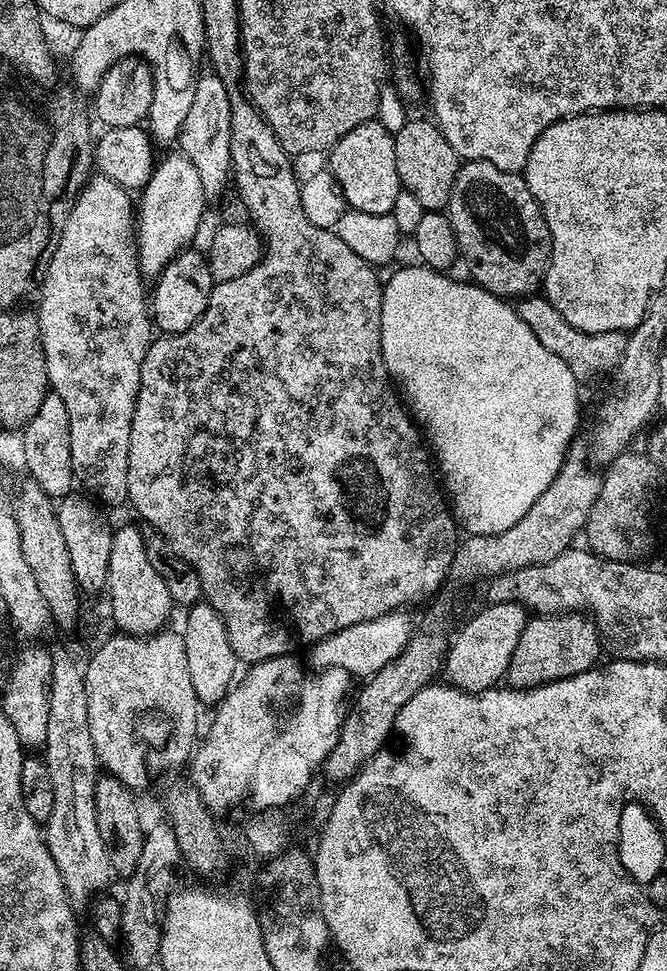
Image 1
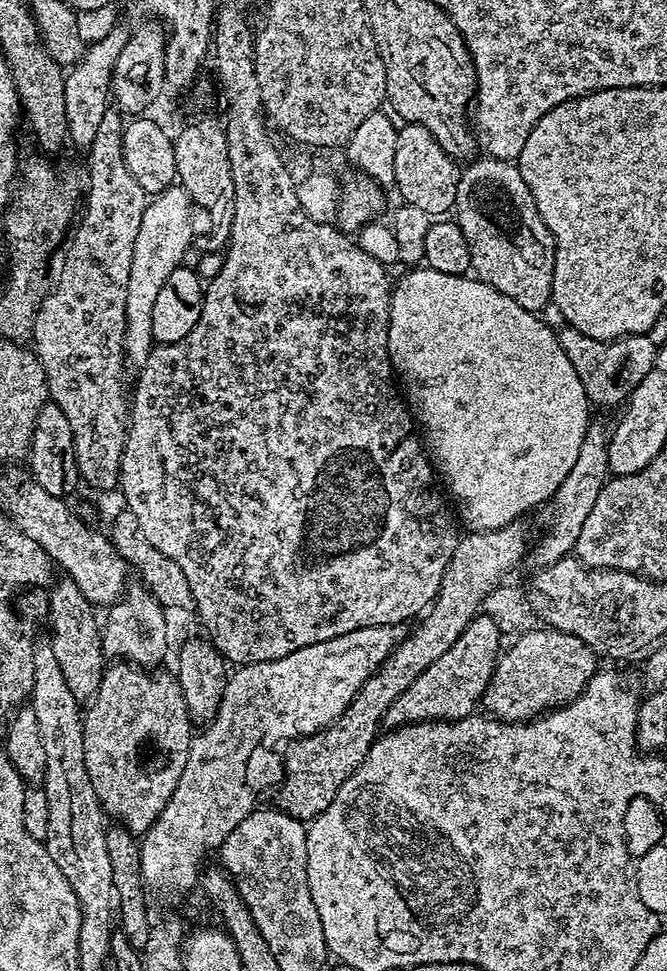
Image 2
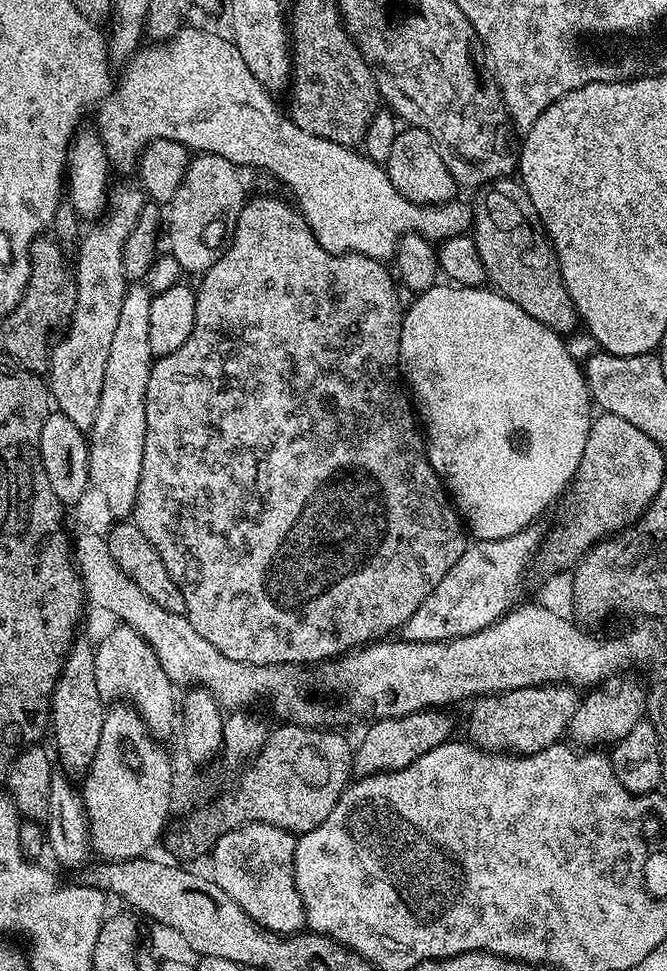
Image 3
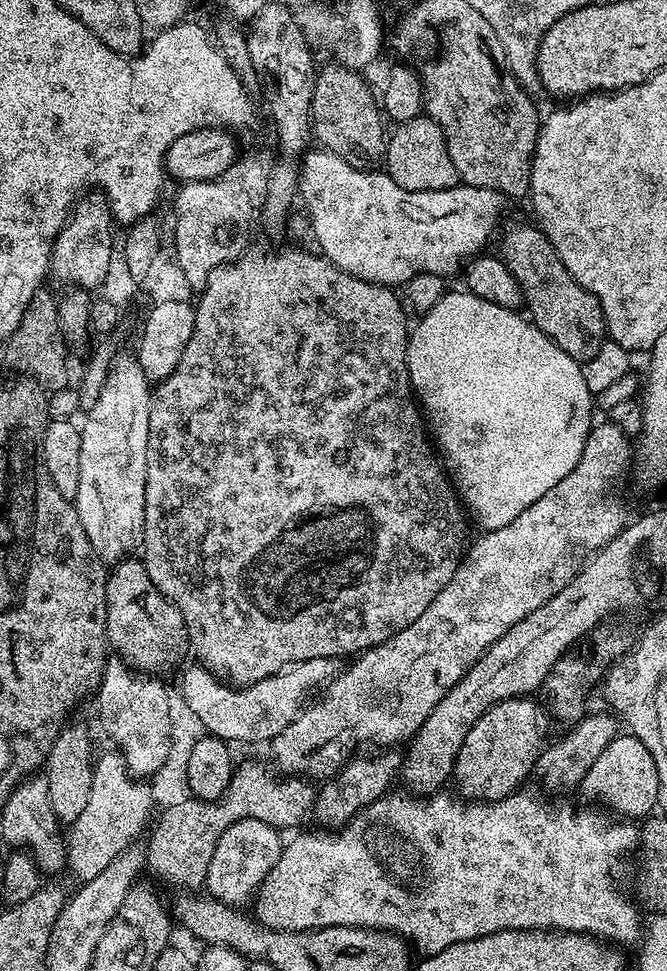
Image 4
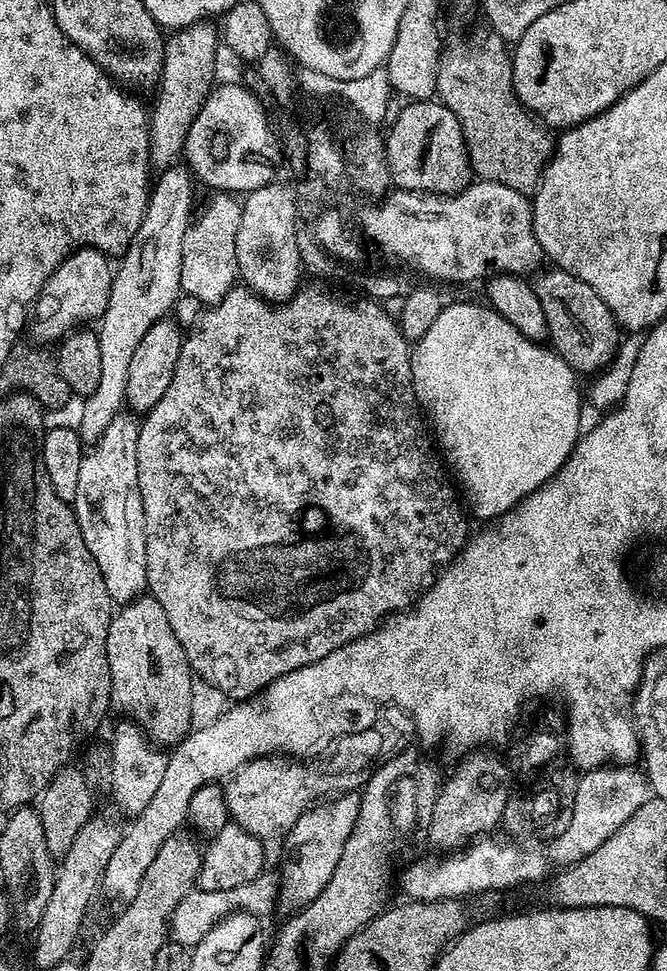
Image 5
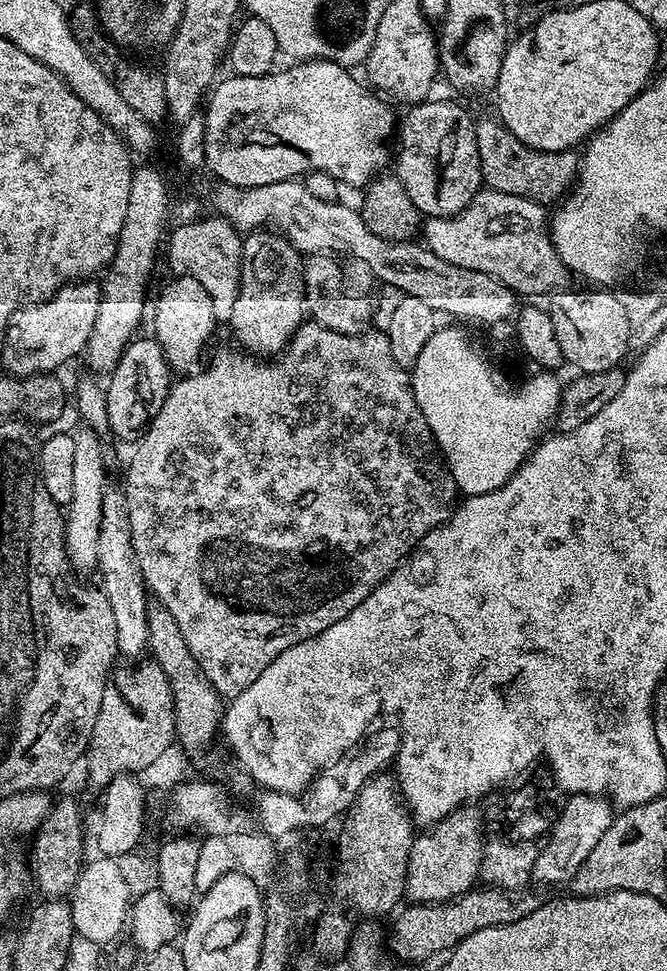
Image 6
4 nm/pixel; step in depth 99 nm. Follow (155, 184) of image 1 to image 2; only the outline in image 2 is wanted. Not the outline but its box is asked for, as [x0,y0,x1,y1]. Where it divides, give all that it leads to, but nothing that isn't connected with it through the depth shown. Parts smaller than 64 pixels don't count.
[124,186,199,370]

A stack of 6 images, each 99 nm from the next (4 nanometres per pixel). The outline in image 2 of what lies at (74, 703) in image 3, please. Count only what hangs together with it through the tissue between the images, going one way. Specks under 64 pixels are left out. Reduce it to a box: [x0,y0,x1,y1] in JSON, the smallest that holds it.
[46,578,106,702]

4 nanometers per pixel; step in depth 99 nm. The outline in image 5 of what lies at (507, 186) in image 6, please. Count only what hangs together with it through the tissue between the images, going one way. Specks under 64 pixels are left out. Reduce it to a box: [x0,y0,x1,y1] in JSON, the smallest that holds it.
[436,27,554,194]

